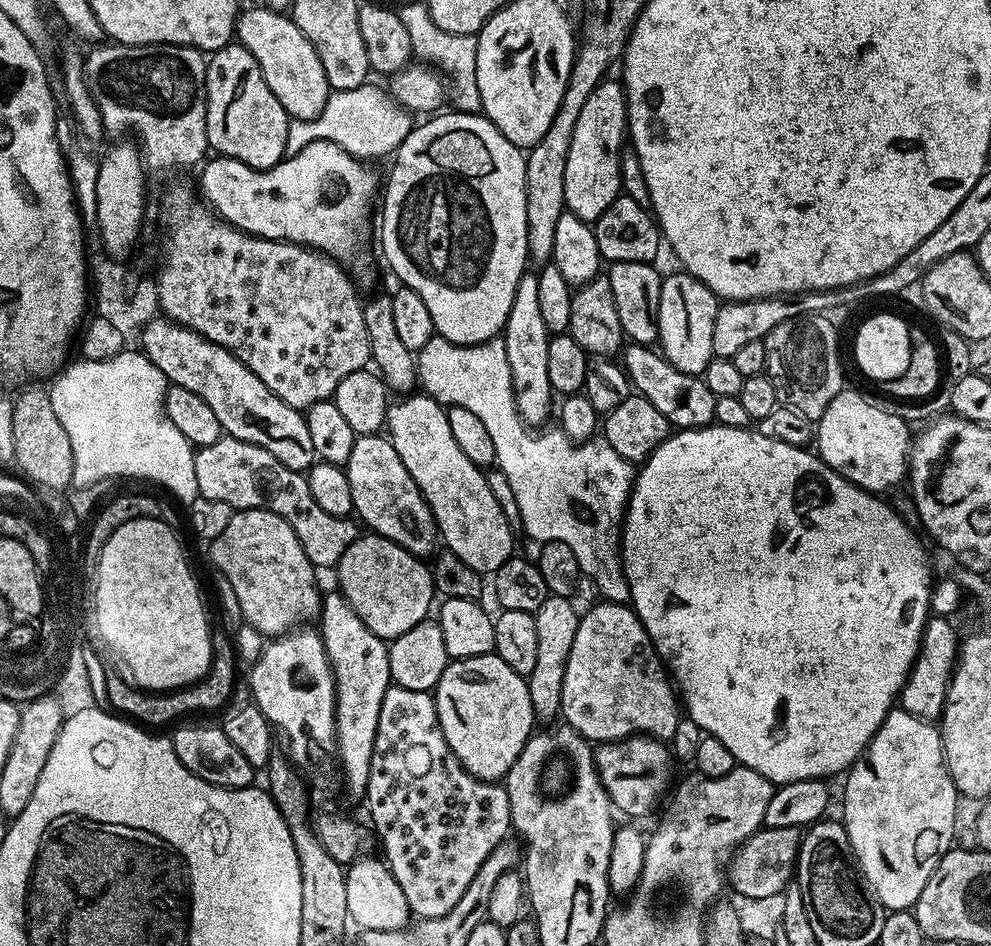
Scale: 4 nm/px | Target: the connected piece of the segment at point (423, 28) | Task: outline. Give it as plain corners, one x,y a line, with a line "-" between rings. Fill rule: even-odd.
427,3
408,4
399,9
402,18
402,26
410,33
410,46
413,53
421,61
435,66
450,81
450,100
455,107
462,112
479,113
480,95
478,94
478,82
476,81
476,36
463,36
462,34
450,34
442,30
430,18
430,10
-
453,88
453,92
452,92

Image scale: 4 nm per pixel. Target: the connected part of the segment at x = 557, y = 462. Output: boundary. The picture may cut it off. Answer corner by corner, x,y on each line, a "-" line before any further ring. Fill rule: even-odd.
432,336
416,357
416,374
419,387
427,395
445,406
471,410
486,425
486,431
494,442
495,467
500,468
506,478
510,478
510,490
514,490
514,499
518,501
522,532
536,541
543,538
566,542
566,546
574,550
574,558
578,558
581,573
596,583
597,590
604,595
601,597
613,604
628,604
630,586
624,577
624,565
618,549
624,510
628,507
628,496
632,493
633,465
624,460
622,454
618,454
618,450
614,450
614,446
610,446
610,442
603,438
586,440
582,446
577,446
559,427
553,426
549,432
540,432
544,430
533,430
525,424
516,409
503,339
487,340
481,344
455,344
441,336

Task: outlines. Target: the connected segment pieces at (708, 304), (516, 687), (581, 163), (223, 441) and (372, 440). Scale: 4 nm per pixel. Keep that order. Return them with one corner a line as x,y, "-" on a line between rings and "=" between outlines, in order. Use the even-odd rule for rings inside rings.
677,270
673,276
665,275
661,279
656,323
660,331
658,344
662,355
678,370
691,376
700,376
713,360
712,343
717,307
718,297
688,272
=
495,654
452,660
442,670
442,678
434,689
434,699
442,734
466,771
480,780
503,781
514,766
518,754
522,754
526,742
532,737
532,723
538,720
530,702
527,679
510,670
510,666
506,666
506,662
502,662
502,658
=
605,78
586,98
582,114
574,125
574,138
570,138
570,154
566,157
566,198
564,207
578,218
594,222
622,194
620,186
620,154
628,131
628,100
624,96
624,85
619,79
=
225,435
212,444
203,445
195,455
194,469
201,496
226,502
233,510
261,508
278,514
278,518
285,520
290,530
294,530
313,568
335,569
342,554
346,554
346,550
356,540
357,521
347,516
326,514
326,510
314,502
314,494
310,494
307,475
283,465
262,446
=
387,435
357,436
346,471
355,515
361,521
364,519
375,535
385,536
390,542
421,558
431,557
437,551
436,519

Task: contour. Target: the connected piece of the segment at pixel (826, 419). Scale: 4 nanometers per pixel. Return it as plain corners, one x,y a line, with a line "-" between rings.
845,387
826,406
826,414
815,421
816,445
814,451
842,478
873,494
885,494
895,484
905,483
908,474
910,432
908,424
896,412
875,404
868,396

